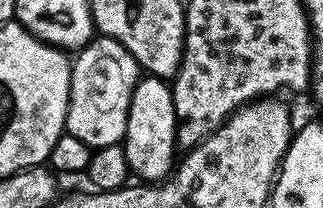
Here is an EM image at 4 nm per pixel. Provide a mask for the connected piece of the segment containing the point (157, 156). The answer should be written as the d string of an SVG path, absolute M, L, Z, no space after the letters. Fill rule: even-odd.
M154 77L140 78L139 84L133 89L133 101L129 105L129 121L127 122L127 133L121 144L125 157L127 158L127 164L131 166L131 175L137 177L140 175L140 180L143 181L162 181L170 176L173 168L177 163L177 155L175 159L175 151L177 152L177 144L175 141L175 106L173 105L173 97L171 96L170 86L164 80Z

